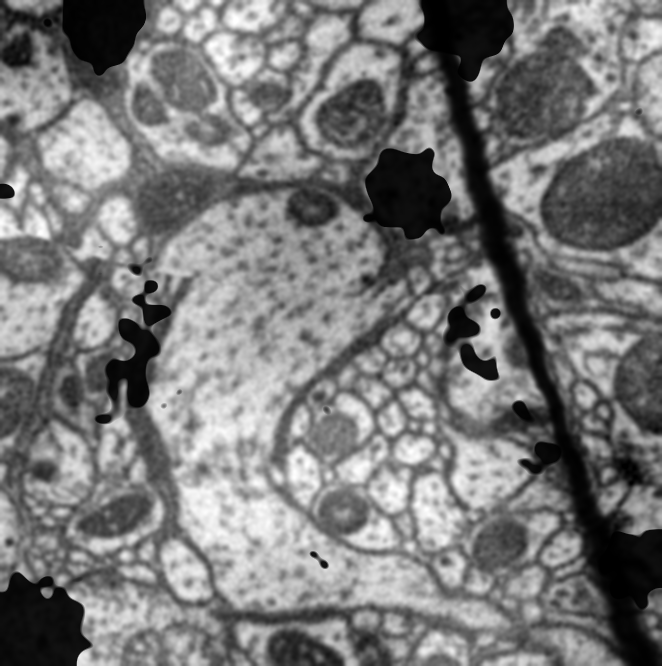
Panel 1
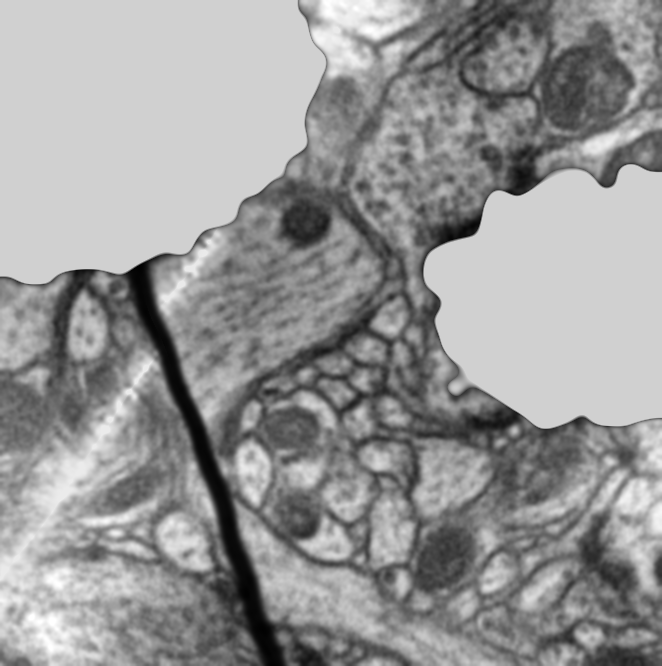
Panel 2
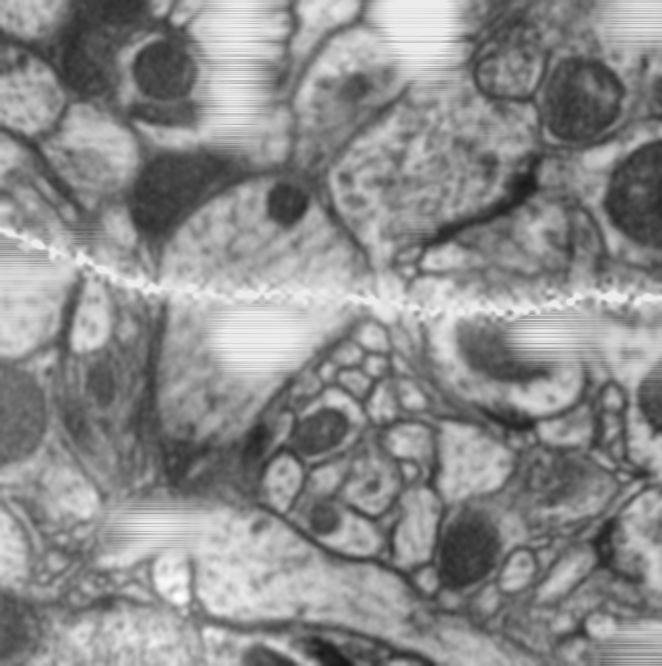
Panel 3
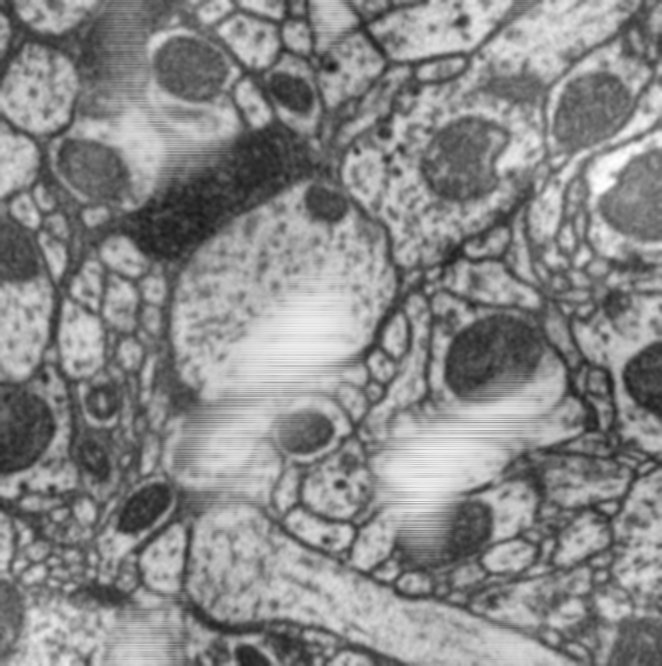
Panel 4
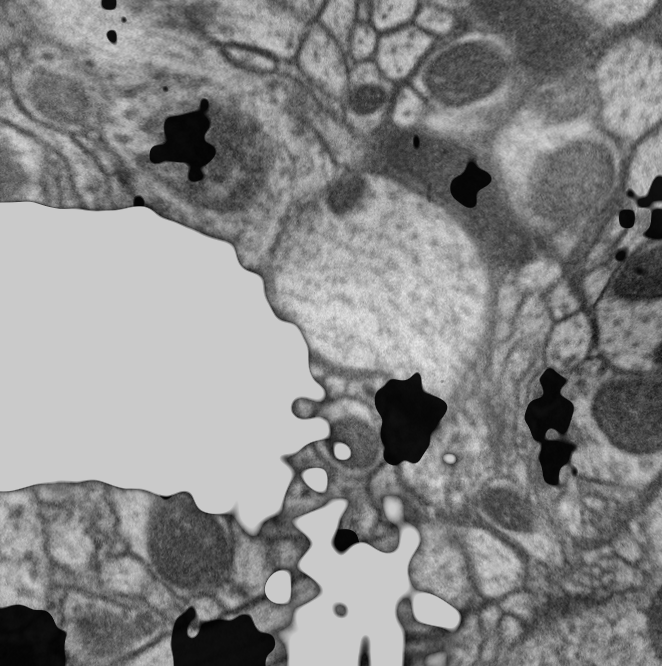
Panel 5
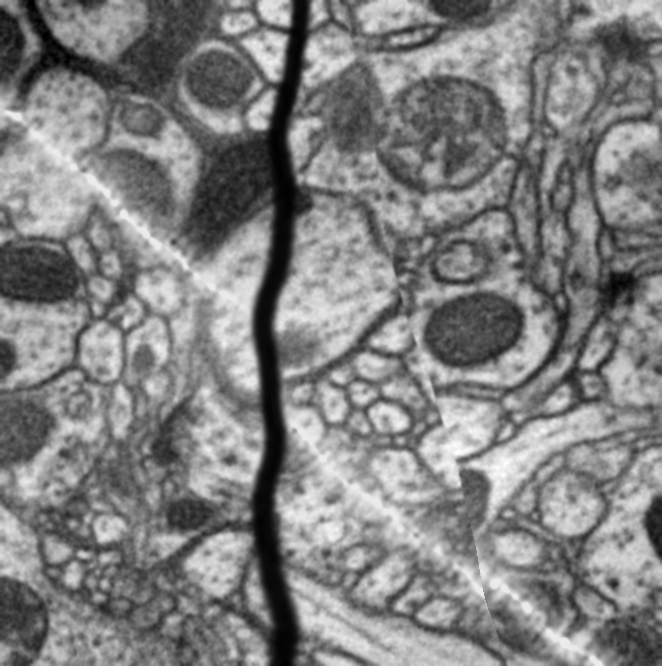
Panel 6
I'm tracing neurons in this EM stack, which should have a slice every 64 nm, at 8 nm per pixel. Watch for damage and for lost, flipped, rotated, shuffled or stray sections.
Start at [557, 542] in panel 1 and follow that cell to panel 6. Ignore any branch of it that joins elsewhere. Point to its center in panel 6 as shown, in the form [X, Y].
[518, 548]

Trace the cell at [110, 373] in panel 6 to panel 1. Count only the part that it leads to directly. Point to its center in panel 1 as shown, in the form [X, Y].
[94, 326]

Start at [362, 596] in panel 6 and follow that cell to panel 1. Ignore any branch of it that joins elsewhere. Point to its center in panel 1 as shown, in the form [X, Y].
[440, 516]

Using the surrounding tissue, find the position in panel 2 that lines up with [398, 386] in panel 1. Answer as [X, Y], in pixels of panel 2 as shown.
[365, 391]

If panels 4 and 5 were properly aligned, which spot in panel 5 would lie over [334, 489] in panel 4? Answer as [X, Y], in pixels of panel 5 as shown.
[312, 500]

